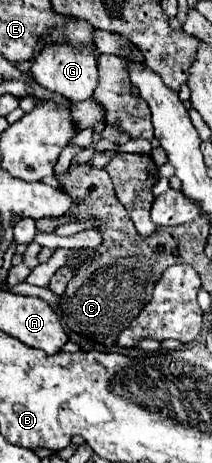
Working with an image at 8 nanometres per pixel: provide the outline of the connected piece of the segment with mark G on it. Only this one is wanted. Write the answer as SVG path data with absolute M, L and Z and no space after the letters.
M59 42L59 46L47 46L47 50L41 50L31 66L31 72L39 86L65 96L73 104L91 98L99 80L97 54L91 54L91 50L75 50L75 46L67 46L67 42Z

